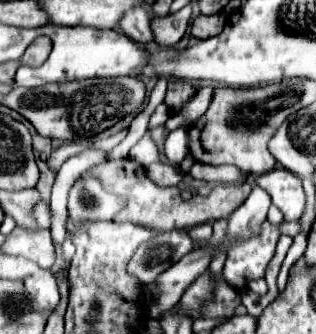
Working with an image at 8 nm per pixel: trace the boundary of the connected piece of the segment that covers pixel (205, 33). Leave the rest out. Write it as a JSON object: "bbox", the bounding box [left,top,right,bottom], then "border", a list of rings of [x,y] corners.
{"bbox":[191,16,223,38],"border":[[[197,16],[197,20],[191,24],[191,34],[195,38],[209,38],[223,30],[223,22],[211,22],[209,16]]]}

